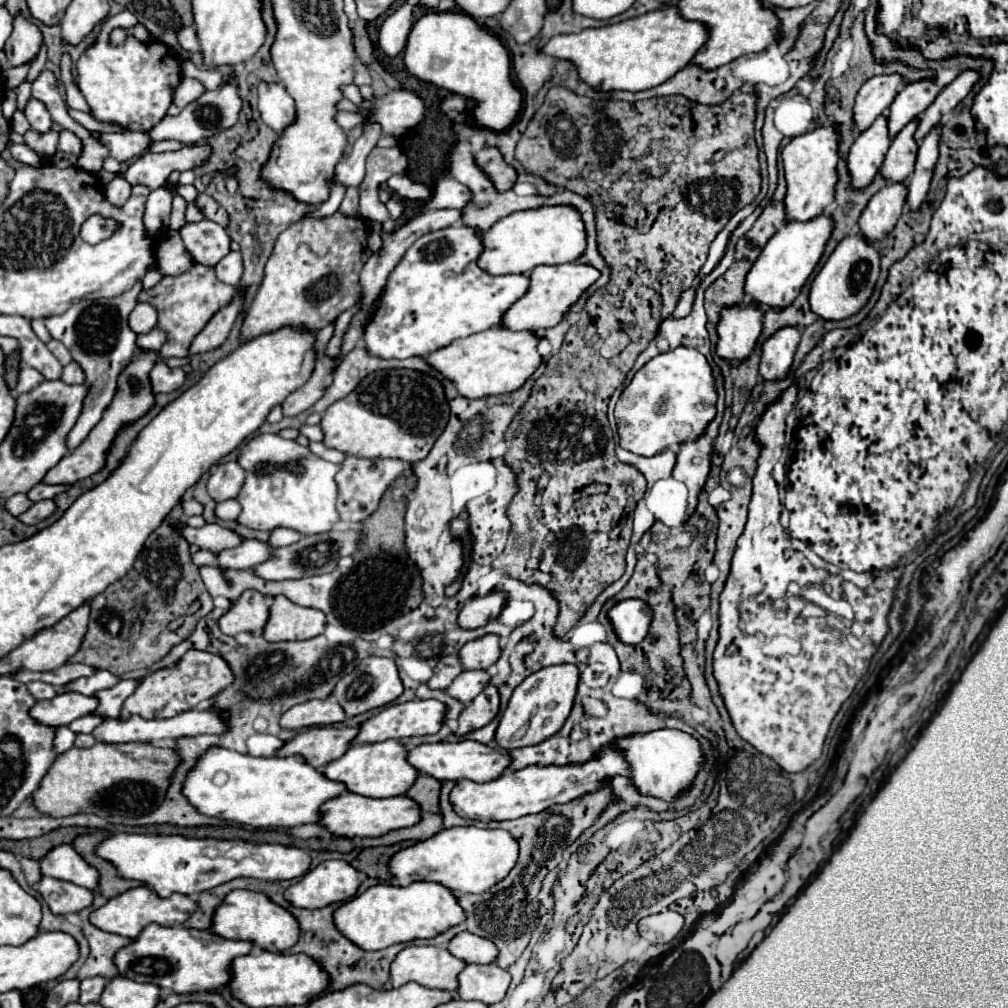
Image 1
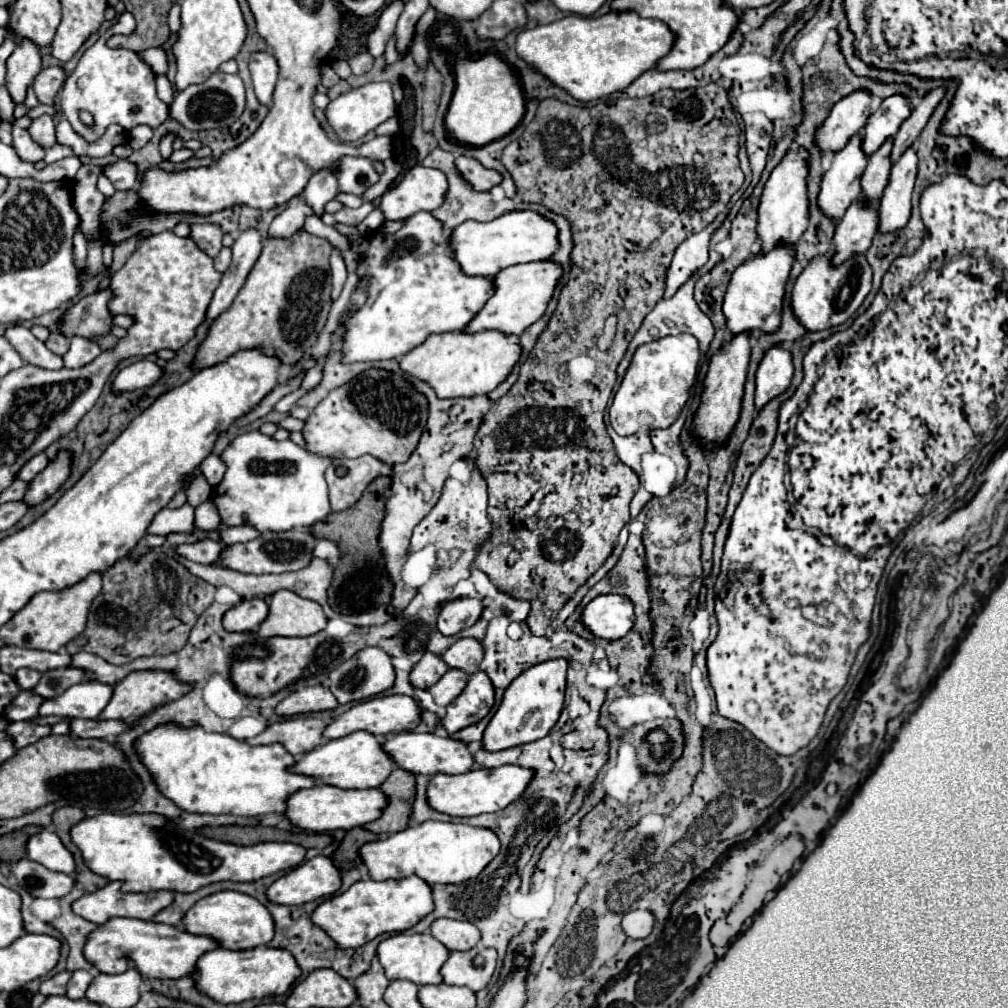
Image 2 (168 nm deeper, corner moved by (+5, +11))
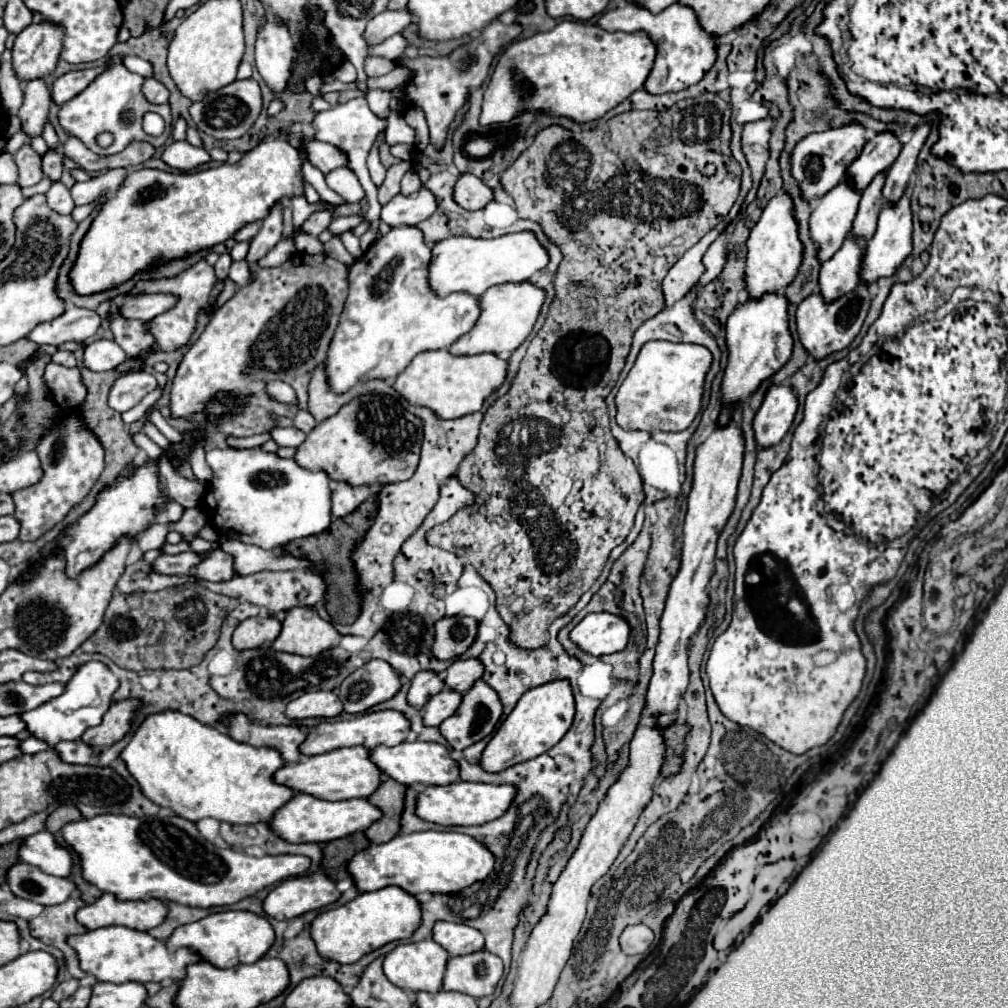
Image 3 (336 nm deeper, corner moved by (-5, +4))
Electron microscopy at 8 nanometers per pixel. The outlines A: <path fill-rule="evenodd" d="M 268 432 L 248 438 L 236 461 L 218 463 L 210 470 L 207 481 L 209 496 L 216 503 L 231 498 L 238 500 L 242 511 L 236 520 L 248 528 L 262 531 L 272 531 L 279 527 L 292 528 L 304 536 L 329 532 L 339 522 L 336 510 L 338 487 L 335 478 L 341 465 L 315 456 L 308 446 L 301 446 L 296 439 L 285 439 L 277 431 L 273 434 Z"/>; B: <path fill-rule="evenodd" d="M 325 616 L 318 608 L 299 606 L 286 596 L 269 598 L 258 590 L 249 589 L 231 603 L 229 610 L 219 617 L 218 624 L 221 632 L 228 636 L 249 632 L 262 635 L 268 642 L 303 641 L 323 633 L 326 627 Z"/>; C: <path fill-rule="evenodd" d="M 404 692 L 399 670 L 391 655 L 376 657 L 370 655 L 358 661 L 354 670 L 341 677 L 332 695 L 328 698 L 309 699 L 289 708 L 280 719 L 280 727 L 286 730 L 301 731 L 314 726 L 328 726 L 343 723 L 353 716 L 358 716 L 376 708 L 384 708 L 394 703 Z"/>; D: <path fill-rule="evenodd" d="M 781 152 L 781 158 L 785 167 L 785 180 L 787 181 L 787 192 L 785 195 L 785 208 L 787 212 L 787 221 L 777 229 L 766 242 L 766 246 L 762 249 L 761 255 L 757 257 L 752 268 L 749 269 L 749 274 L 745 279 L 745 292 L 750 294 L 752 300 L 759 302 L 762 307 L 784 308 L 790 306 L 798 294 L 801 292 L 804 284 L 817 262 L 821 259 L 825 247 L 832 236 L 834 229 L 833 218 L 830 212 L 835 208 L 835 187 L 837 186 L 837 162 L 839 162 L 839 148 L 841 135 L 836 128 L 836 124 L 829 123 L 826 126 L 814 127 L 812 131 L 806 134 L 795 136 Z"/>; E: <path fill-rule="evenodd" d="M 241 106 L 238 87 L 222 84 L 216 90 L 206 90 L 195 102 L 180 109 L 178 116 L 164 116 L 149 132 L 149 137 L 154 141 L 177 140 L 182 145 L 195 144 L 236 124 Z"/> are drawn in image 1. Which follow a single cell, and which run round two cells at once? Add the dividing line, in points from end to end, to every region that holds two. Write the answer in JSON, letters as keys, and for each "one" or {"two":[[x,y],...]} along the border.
{"A":{"two":[[236,460],[245,473],[244,481],[236,499]]},"B":{"two":[[270,598],[268,602],[268,618],[261,630],[262,634]]},"C":{"two":[[331,696],[340,705],[347,719]]},"D":{"two":[[829,212],[820,213],[810,219],[789,219],[787,221]]},"E":"one"}

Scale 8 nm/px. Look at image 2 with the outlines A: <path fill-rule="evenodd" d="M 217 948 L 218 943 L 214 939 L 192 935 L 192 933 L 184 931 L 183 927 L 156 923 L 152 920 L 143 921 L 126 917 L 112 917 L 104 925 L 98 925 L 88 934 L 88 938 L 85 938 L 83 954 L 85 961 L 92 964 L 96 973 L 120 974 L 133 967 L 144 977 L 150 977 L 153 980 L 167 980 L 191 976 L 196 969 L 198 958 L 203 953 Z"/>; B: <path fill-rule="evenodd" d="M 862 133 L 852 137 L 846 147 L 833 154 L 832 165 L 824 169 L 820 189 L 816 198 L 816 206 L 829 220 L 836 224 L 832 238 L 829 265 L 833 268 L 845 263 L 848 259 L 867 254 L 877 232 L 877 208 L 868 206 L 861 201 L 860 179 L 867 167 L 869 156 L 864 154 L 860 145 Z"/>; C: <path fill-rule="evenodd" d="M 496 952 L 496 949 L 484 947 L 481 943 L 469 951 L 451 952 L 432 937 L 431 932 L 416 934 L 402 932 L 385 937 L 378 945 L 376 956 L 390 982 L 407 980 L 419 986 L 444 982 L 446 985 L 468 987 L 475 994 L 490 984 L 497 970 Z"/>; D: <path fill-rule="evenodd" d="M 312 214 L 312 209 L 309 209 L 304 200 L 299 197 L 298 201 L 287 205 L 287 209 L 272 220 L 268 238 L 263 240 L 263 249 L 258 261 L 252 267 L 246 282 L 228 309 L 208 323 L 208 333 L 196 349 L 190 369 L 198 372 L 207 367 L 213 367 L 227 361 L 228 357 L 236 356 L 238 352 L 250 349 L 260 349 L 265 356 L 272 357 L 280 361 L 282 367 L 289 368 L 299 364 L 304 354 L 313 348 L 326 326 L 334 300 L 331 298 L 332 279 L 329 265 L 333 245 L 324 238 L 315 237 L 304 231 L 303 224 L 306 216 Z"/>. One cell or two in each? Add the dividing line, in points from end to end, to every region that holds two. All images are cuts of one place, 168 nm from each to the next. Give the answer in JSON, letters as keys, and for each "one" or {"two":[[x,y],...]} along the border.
{"A":"one","B":{"two":[[860,198],[846,210],[836,222]]},"C":{"two":[[451,952],[439,969],[442,981]]},"D":{"two":[[302,228],[296,230],[288,238],[268,238]]}}

